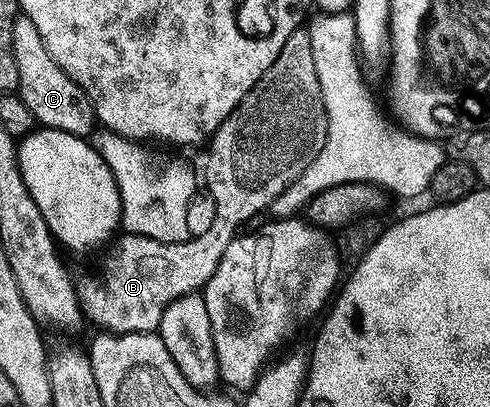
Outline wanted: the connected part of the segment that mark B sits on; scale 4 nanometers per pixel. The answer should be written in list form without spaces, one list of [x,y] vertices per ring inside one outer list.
[[[302,27],[297,29],[291,35],[287,35],[287,43],[283,43],[283,51],[279,51],[279,59],[275,59],[275,63],[271,63],[271,67],[267,67],[267,71],[263,75],[263,79],[259,79],[259,83],[255,83],[247,96],[238,103],[235,111],[231,111],[231,115],[227,115],[227,119],[223,119],[223,123],[214,132],[207,142],[209,148],[209,158],[205,161],[205,177],[203,173],[203,181],[207,184],[207,192],[211,195],[211,199],[215,199],[215,219],[211,223],[211,227],[198,237],[190,237],[188,241],[179,243],[163,243],[157,242],[155,239],[140,237],[138,234],[125,233],[118,236],[112,242],[113,250],[105,257],[105,281],[96,281],[95,278],[89,277],[85,282],[79,285],[79,296],[81,299],[81,311],[85,314],[85,320],[91,326],[98,325],[98,330],[106,333],[157,333],[161,328],[161,320],[163,319],[163,311],[175,299],[179,299],[188,293],[196,293],[204,290],[205,284],[211,279],[211,275],[215,275],[215,271],[219,267],[219,259],[223,259],[223,251],[227,251],[227,247],[246,228],[245,225],[252,219],[256,213],[265,213],[269,205],[281,192],[288,186],[293,185],[301,178],[303,171],[307,171],[307,167],[317,155],[319,151],[323,151],[323,143],[327,139],[327,111],[323,107],[323,95],[319,91],[319,75],[315,75],[315,59],[311,55],[311,39],[309,38],[308,28]]]

